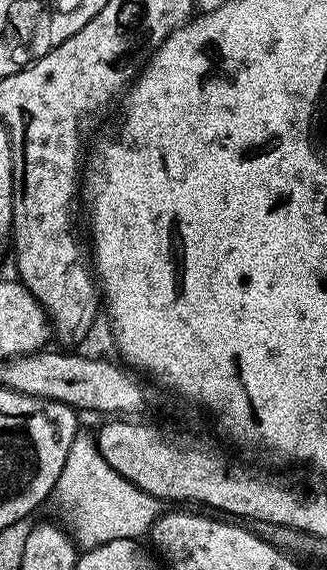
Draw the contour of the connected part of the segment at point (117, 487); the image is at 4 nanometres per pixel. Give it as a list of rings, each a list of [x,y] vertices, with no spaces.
[[[80,430],[73,438],[64,468],[61,469],[60,480],[55,486],[54,500],[60,504],[60,510],[71,526],[69,529],[77,545],[86,550],[116,539],[141,539],[149,533],[156,519],[166,510],[165,503],[161,499],[152,497],[143,489],[136,488],[131,481],[120,476],[102,456],[95,435],[86,430]]]

